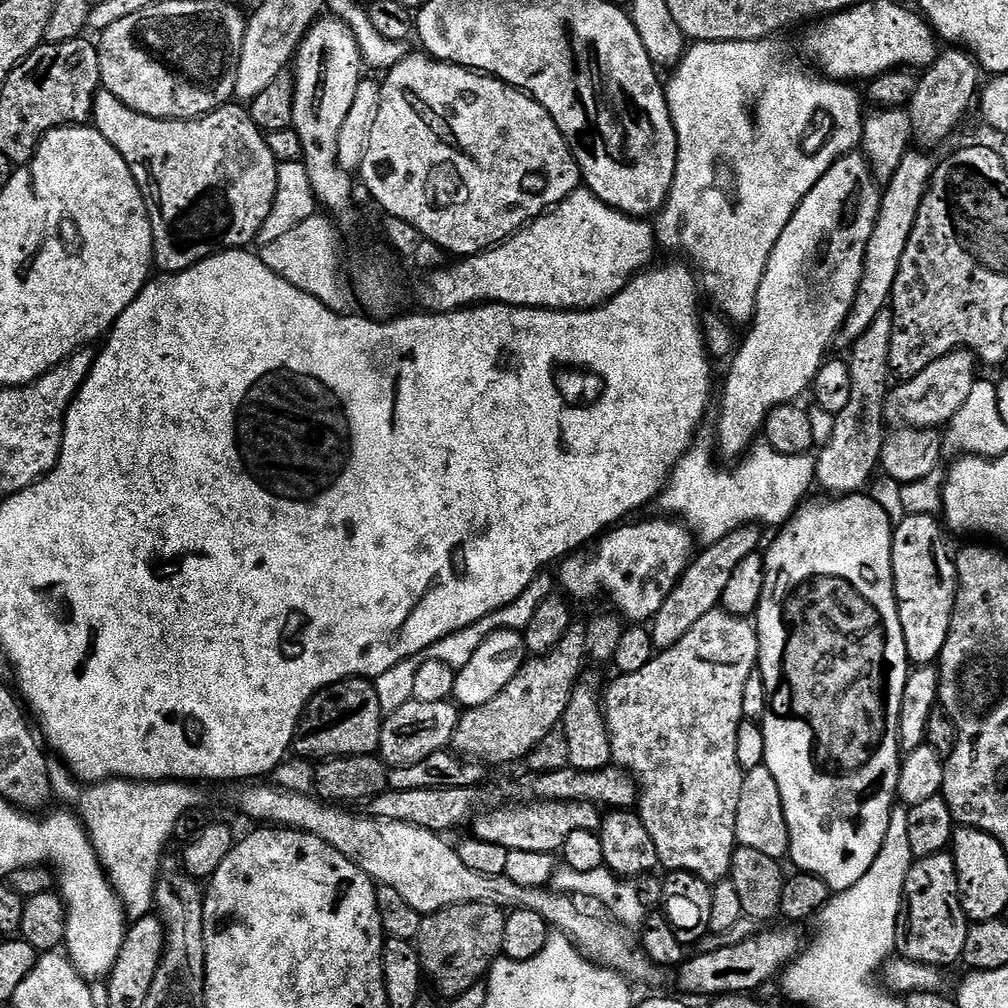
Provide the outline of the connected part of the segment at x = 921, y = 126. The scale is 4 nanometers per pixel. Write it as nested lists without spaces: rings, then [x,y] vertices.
[[[952,46],[949,52],[941,51],[936,60],[923,69],[919,77],[920,85],[914,90],[914,98],[906,111],[912,119],[912,134],[917,141],[924,144],[940,144],[960,123],[968,112],[968,107],[973,107],[978,93],[982,88],[982,69],[977,64],[971,52]]]

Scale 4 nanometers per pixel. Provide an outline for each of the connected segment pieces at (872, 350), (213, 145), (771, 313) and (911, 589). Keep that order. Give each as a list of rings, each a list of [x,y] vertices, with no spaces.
[[[885,310],[870,322],[870,330],[862,334],[855,344],[851,345],[848,369],[850,370],[850,402],[846,410],[835,413],[836,425],[832,428],[832,433],[828,436],[828,445],[824,449],[819,449],[816,456],[816,484],[824,487],[825,493],[837,496],[851,496],[859,493],[868,484],[868,479],[872,476],[872,471],[877,471],[886,435],[886,421],[884,418],[884,400],[890,391],[890,369],[888,359],[890,358],[890,338],[892,337],[892,313]]]
[[[101,90],[96,93],[91,123],[122,154],[138,182],[152,223],[154,264],[161,273],[185,272],[217,252],[244,250],[255,241],[266,214],[270,214],[270,206],[274,206],[278,165],[274,154],[270,154],[265,133],[252,121],[247,107],[229,102],[196,120],[163,120],[138,114],[138,110],[130,110],[130,106],[114,98],[114,94]]]
[[[849,154],[840,157],[830,170],[826,170],[810,194],[802,198],[798,210],[794,210],[786,230],[782,230],[782,238],[778,238],[778,246],[774,246],[770,254],[770,262],[766,262],[766,274],[756,299],[753,328],[745,340],[743,337],[738,351],[730,360],[732,373],[724,384],[724,401],[720,404],[720,421],[716,424],[715,443],[721,457],[724,455],[732,461],[743,457],[761,435],[770,412],[783,404],[799,401],[799,396],[811,389],[812,379],[829,355],[828,347],[832,340],[834,344],[839,337],[858,294],[866,246],[880,216],[881,195],[881,185],[872,175],[868,161],[863,155]]]
[[[905,515],[903,519],[901,524],[899,521],[895,525],[892,533],[892,577],[898,618],[902,622],[909,661],[916,666],[932,666],[939,661],[942,646],[946,646],[946,634],[950,634],[950,622],[956,601],[956,561],[953,553],[948,553],[948,544],[944,541],[945,529],[936,516]]]

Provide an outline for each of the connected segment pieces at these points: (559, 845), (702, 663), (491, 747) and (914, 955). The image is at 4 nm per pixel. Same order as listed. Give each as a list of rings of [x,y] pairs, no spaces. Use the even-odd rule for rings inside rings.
[[[539,800],[533,804],[513,803],[511,806],[496,806],[485,810],[472,821],[471,835],[482,842],[502,846],[507,852],[530,850],[533,854],[556,854],[563,849],[566,838],[577,830],[599,833],[602,819],[601,809],[585,800],[578,802],[554,802]]]
[[[723,610],[706,614],[706,618],[698,621],[698,626],[692,627],[686,633],[686,638],[674,646],[657,651],[656,656],[638,674],[620,674],[612,685],[602,692],[604,717],[610,736],[613,761],[619,767],[631,772],[636,778],[640,789],[638,814],[642,818],[642,826],[646,826],[646,834],[654,842],[654,850],[658,850],[658,858],[665,869],[673,872],[689,872],[702,878],[707,884],[715,885],[725,879],[732,871],[732,856],[736,853],[736,819],[738,818],[738,798],[742,798],[742,782],[745,771],[738,762],[738,726],[744,719],[742,710],[742,693],[746,691],[746,682],[750,674],[757,671],[760,658],[760,643],[756,633],[755,623],[742,616],[732,616]]]
[[[573,622],[566,638],[562,638],[562,642],[545,656],[532,656],[498,698],[486,702],[486,706],[461,711],[460,725],[456,728],[451,747],[459,755],[479,760],[485,766],[523,761],[528,752],[546,738],[546,734],[557,731],[587,660],[586,627],[583,623]]]
[[[945,850],[921,860],[913,859],[910,874],[906,874],[902,915],[896,920],[896,952],[910,962],[925,964],[931,968],[947,969],[947,964],[959,961],[962,946],[966,946],[966,934],[970,921],[962,910],[958,890],[958,870],[951,851]]]

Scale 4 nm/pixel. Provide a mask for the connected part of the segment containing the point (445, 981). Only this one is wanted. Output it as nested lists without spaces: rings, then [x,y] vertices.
[[[486,902],[446,906],[424,916],[414,943],[424,967],[424,975],[441,997],[451,998],[470,990],[470,986],[481,983],[493,962],[501,959],[504,917],[502,909]]]

